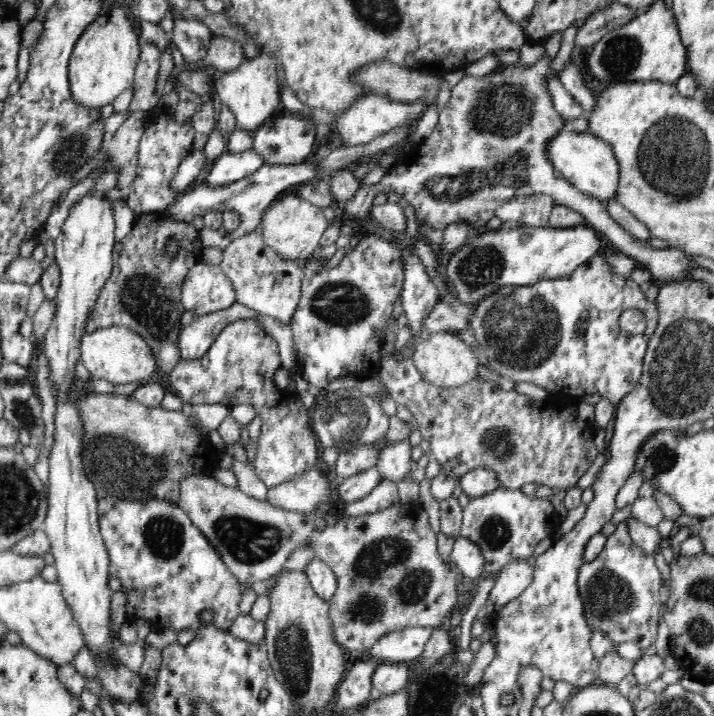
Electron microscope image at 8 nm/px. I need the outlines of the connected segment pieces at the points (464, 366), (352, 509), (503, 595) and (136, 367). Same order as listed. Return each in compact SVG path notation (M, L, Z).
M446 332L427 334L416 343L412 361L424 380L437 384L438 387L463 386L466 382L478 378L478 357L468 344L464 343L456 334Z
M383 478L370 494L363 496L360 500L355 500L353 503L348 503L344 512L349 517L374 514L374 512L398 504L401 504L401 500L397 483Z
M518 558L506 564L506 568L500 570L495 577L495 584L488 594L488 600L483 609L486 617L494 616L505 605L520 597L532 579L533 567L528 565L527 560Z
M123 325L84 333L80 348L79 360L91 376L112 384L124 385L148 380L157 373L157 364L148 343L139 334Z

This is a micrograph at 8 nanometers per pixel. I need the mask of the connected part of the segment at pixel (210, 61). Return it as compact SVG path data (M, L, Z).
M214 36L210 41L207 55L198 62L199 68L212 67L212 70L225 72L238 68L245 59L243 48L232 39Z

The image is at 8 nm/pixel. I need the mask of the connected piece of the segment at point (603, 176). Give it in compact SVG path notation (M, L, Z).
M564 128L548 142L548 161L558 170L562 177L574 188L582 193L595 197L600 202L616 198L618 192L618 163L610 144L598 139L590 132L577 132Z

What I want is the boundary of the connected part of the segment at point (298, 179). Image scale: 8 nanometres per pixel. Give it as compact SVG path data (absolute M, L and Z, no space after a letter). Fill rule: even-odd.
M313 158L306 160L303 164L294 165L264 165L251 176L246 176L233 184L222 187L200 186L194 188L192 192L184 194L176 204L168 207L165 212L174 220L180 222L194 222L196 218L203 218L204 214L210 211L236 211L240 213L240 224L232 232L228 231L226 236L222 236L218 230L212 230L210 227L203 227L199 230L202 247L218 248L222 252L228 244L236 238L242 238L248 232L254 232L264 216L266 208L272 205L272 202L279 198L280 194L286 192L288 188L302 183L312 182L318 179L318 169Z

